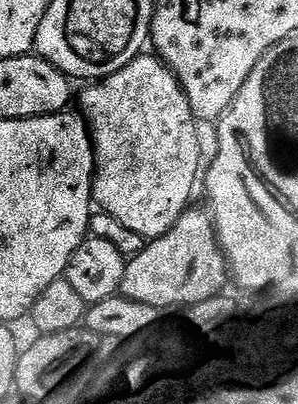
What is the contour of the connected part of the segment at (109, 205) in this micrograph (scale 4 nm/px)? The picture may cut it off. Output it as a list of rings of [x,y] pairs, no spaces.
[[[156,55],[137,57],[119,72],[92,82],[81,97],[80,112],[93,139],[93,200],[100,212],[111,215],[135,235],[152,239],[161,237],[190,208],[193,188],[198,188],[199,142],[198,118],[191,103],[177,82],[177,77]]]

